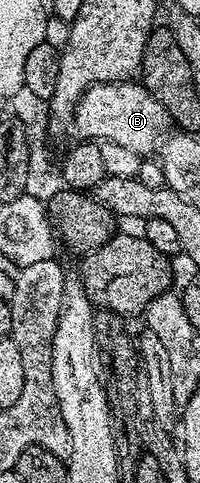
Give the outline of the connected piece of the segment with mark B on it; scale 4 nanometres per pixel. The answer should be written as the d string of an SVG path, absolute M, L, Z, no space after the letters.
M127 79L121 83L92 86L74 109L73 132L78 132L79 138L93 139L98 143L120 143L120 147L128 147L128 151L136 151L140 155L153 154L150 152L153 149L155 152L156 146L167 136L172 122L168 111L164 111L146 86L134 83Z

